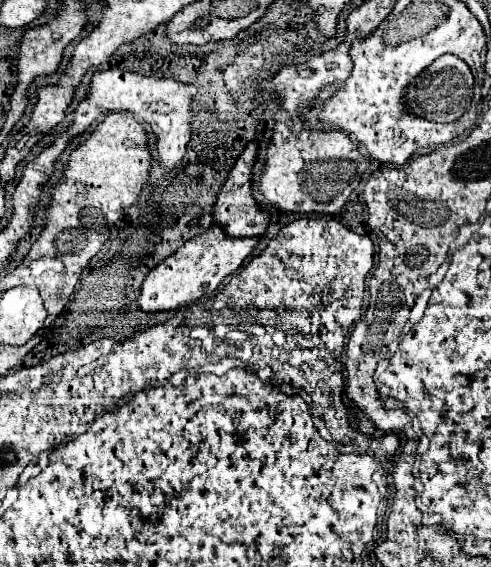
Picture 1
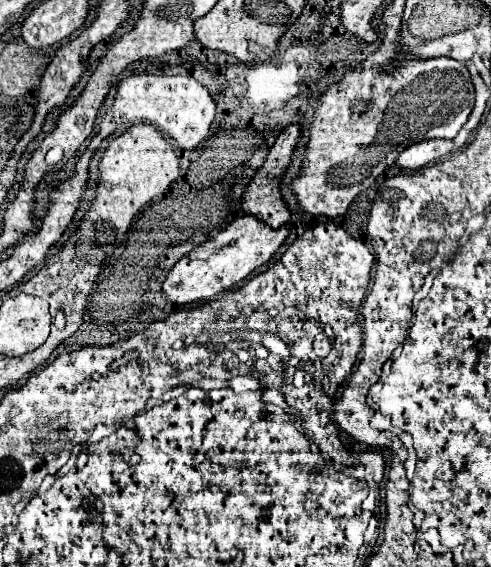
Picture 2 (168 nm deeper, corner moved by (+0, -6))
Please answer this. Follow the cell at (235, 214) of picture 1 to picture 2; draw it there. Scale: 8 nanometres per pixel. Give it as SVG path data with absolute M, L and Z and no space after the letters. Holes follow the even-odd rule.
M296 124L288 126L288 128L278 136L276 144L274 144L274 146L270 148L270 152L268 152L268 158L266 158L264 166L256 172L256 178L252 180L252 184L250 184L250 186L246 188L246 192L244 192L244 200L242 200L244 212L246 212L246 214L252 214L252 216L256 216L256 218L260 218L260 220L264 220L264 222L266 222L268 226L272 226L272 228L280 228L284 222L290 220L290 214L292 214L292 212L288 210L284 198L282 198L280 180L282 180L286 168L290 166L290 160L292 160L292 154L294 154L294 150L296 150L296 146L298 146L298 140L300 140L300 126L296 126Z

